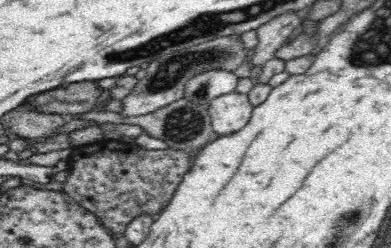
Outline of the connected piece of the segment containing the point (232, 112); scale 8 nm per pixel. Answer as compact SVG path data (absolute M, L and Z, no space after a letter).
M233 92L217 97L207 105L207 109L211 117L212 130L218 137L223 137L243 129L251 120L254 107L249 102L247 94Z

